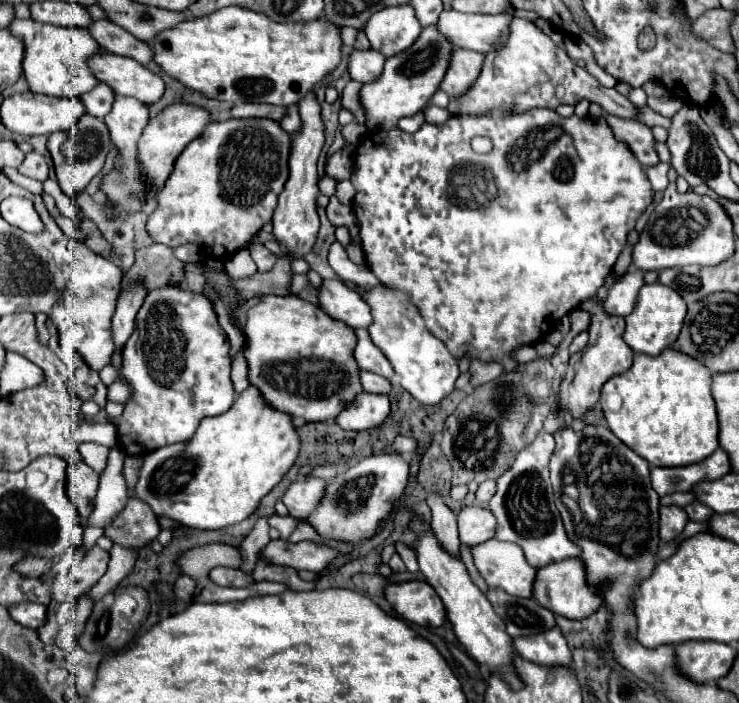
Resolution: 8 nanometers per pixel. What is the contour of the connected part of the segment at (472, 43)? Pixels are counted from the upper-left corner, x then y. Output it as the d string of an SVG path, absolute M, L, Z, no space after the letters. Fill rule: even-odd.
M443 10L437 22L437 30L457 48L475 50L481 54L491 52L499 44L503 44L503 36L507 36L507 24L511 16L505 14L461 14L455 10Z

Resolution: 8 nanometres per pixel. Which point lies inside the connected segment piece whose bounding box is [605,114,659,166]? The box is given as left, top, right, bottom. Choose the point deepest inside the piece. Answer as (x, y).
(637, 137)

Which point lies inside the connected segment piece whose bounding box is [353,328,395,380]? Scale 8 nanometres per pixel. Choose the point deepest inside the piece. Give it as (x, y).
(367, 357)

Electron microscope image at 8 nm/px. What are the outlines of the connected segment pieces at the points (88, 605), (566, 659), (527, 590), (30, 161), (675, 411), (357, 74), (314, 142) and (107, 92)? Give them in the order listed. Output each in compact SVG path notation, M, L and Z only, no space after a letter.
M85 592L85 594L79 598L79 602L77 602L77 618L79 618L79 622L85 622L85 620L89 618L91 608L93 608L93 600L89 598L89 592Z
M557 626L535 636L513 638L517 654L535 662L535 664L565 664L571 666L571 652L565 636Z
M491 538L483 544L471 546L471 552L487 586L499 586L519 598L533 596L537 570L525 560L525 554L517 544Z
M31 152L25 156L23 164L17 168L19 174L35 178L35 180L45 180L47 178L47 164L45 158L39 152Z
M673 348L655 358L637 354L627 372L603 384L599 406L609 430L651 466L687 466L705 460L719 448L711 372L699 360Z
M353 50L349 54L347 62L347 74L351 80L357 80L361 84L367 84L371 80L377 80L383 72L385 56L375 50Z
M309 92L303 100L299 100L299 116L301 130L291 134L291 156L289 156L289 178L285 182L283 192L279 194L279 204L273 214L273 234L281 246L285 246L287 254L293 258L301 258L311 252L317 232L319 232L319 216L317 216L317 196L319 196L319 174L317 160L321 148L325 144L325 124L321 120L321 106L315 98L315 92Z
M97 84L91 92L85 92L81 96L87 114L95 116L95 118L105 118L107 112L111 110L111 100L115 98L115 94L111 92L111 88L107 88L107 84Z

